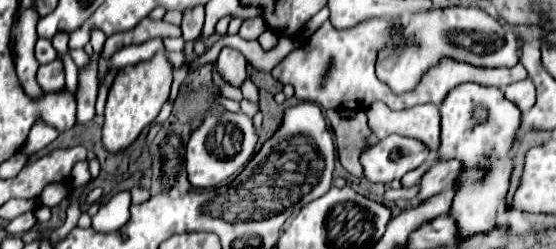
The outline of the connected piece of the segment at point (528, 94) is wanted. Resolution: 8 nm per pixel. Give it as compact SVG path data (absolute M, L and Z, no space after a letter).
M522 79L522 81L508 85L504 89L504 95L508 101L516 103L522 113L528 111L536 103L536 91L534 91L534 85L530 83L530 79Z

